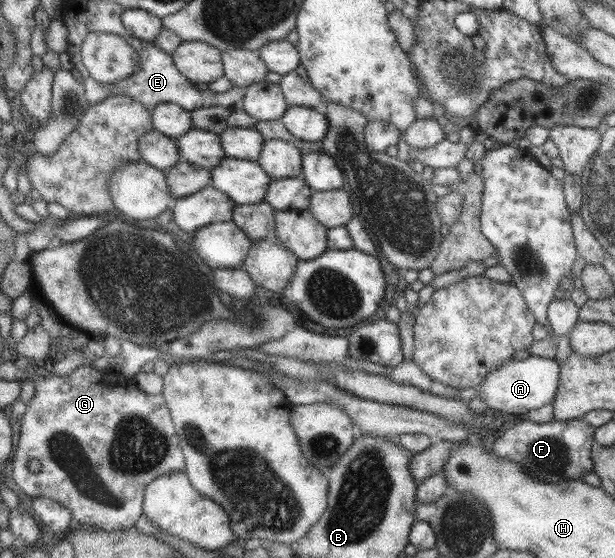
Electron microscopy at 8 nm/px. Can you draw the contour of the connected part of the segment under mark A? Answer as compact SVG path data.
M528 356L522 360L509 360L495 371L488 373L477 385L478 398L487 408L506 414L523 415L527 411L552 403L559 383L560 365L555 360Z

